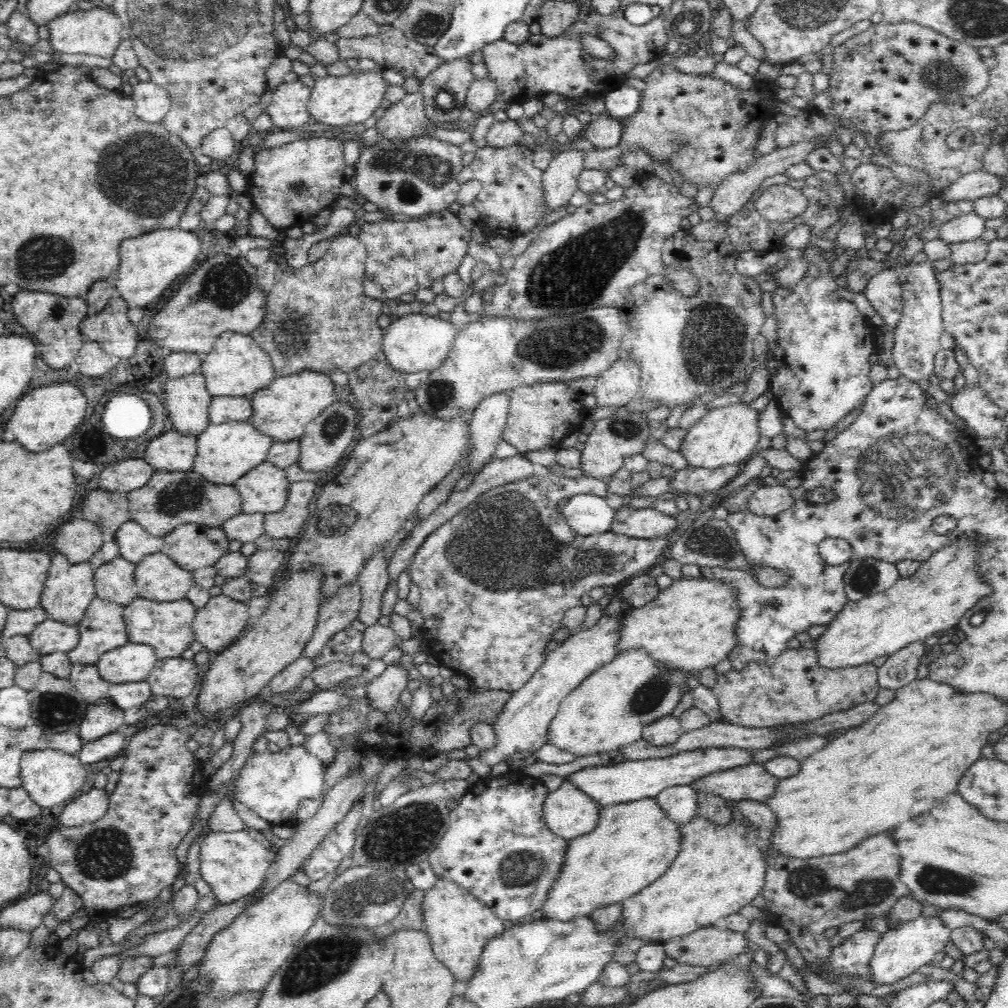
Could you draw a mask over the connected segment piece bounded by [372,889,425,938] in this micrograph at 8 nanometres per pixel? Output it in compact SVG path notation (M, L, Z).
M414 889L404 901L402 910L398 913L398 916L394 920L390 920L388 924L375 928L372 936L379 938L387 937L402 928L424 930L423 910L421 910L424 893L425 890Z

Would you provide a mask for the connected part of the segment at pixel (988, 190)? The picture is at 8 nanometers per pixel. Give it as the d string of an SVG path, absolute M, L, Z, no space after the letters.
M974 170L961 176L951 186L946 186L937 196L945 203L958 202L958 200L975 202L983 196L997 195L1004 184L1007 184L1006 176Z

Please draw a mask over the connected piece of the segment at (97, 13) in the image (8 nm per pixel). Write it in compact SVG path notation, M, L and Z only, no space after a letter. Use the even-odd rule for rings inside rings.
M99 5L92 10L73 8L66 14L56 17L49 22L51 47L58 53L92 54L102 58L111 58L118 48L123 32L120 18L110 8Z

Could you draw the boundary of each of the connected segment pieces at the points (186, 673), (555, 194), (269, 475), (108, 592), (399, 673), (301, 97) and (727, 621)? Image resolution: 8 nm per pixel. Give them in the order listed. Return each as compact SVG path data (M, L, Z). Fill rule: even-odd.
M158 659L154 670L146 678L154 695L174 698L188 697L198 682L198 664L192 659Z
M577 149L558 152L543 170L543 198L548 213L567 206L570 197L578 189L578 177L584 169L583 152Z
M268 461L256 465L234 482L242 496L241 512L263 515L280 512L288 499L288 488L291 484L284 469Z
M122 557L109 560L95 570L95 589L97 597L112 602L130 604L139 596L135 581L136 563Z
M388 665L385 671L362 690L370 707L382 713L390 713L399 703L412 675L401 666Z
M299 79L282 83L273 91L267 111L272 117L275 130L300 128L308 122L308 99L311 92L312 88Z
M673 579L670 586L640 608L630 608L621 620L621 633L616 643L617 655L634 648L643 648L648 656L662 668L690 674L693 678L710 666L724 660L737 643L735 624L739 619L739 606L735 592L719 580Z

